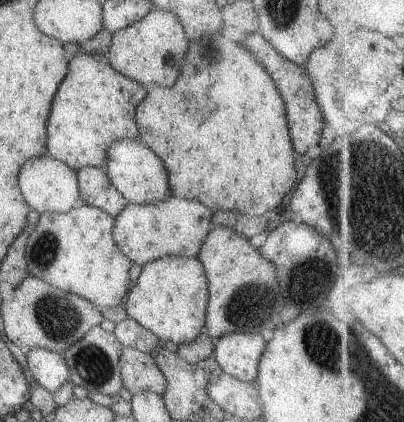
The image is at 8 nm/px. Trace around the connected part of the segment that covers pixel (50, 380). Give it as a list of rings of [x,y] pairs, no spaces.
[[[30,348],[26,357],[33,378],[46,391],[54,392],[68,380],[68,368],[61,354],[44,348]]]

